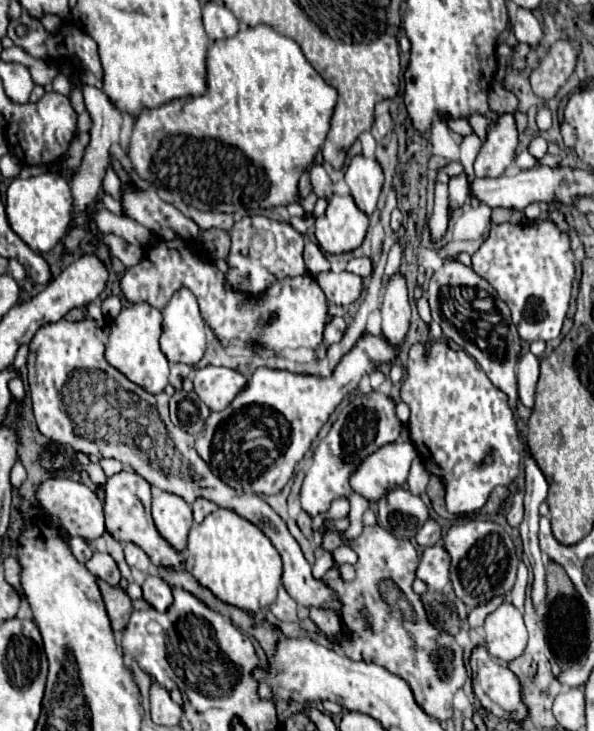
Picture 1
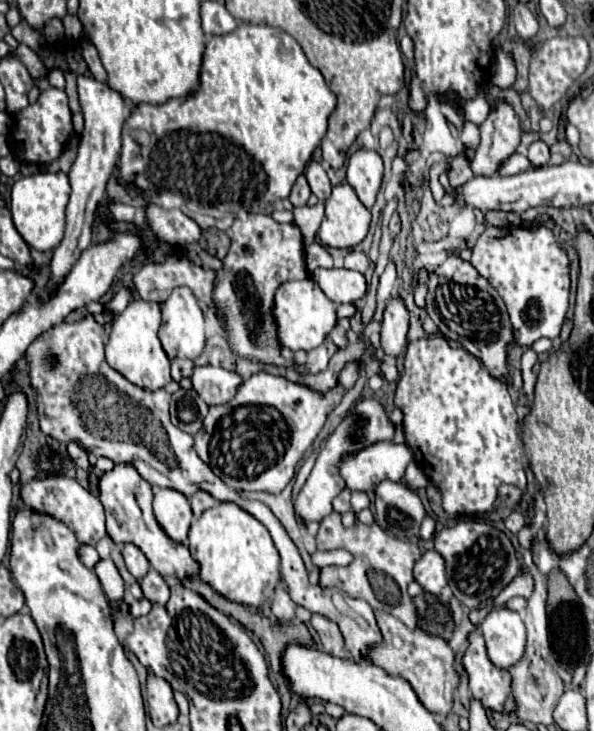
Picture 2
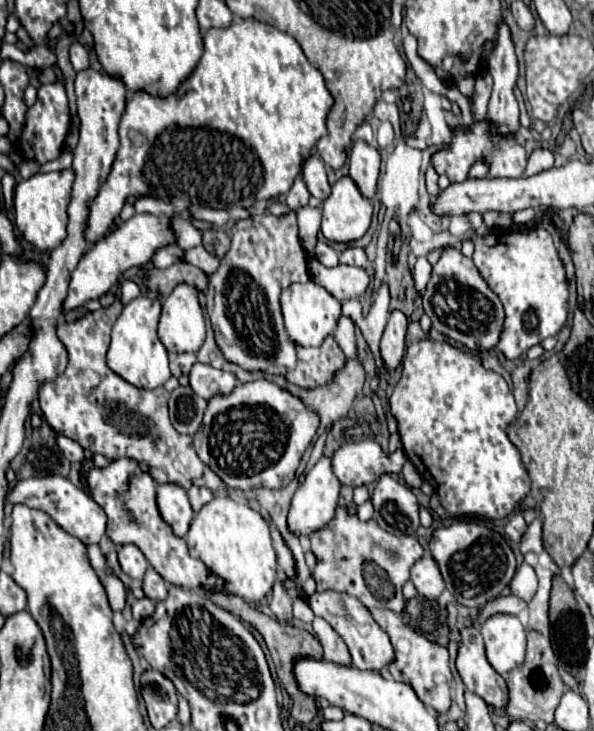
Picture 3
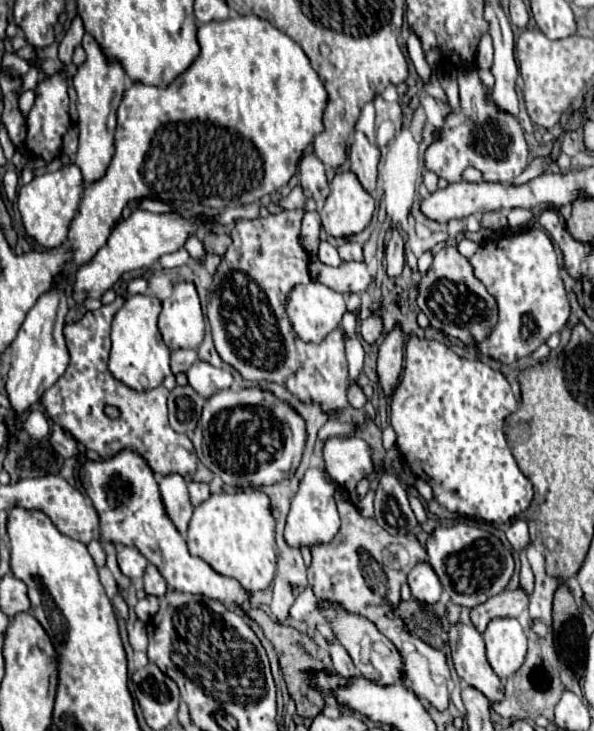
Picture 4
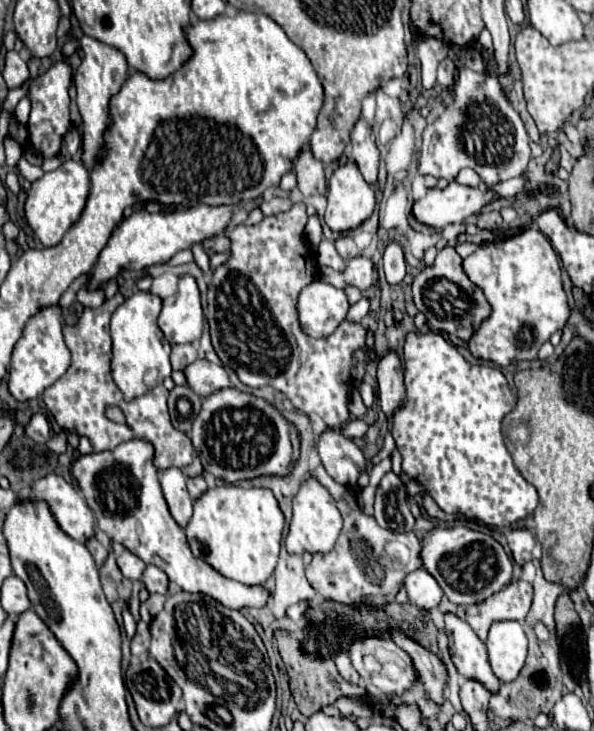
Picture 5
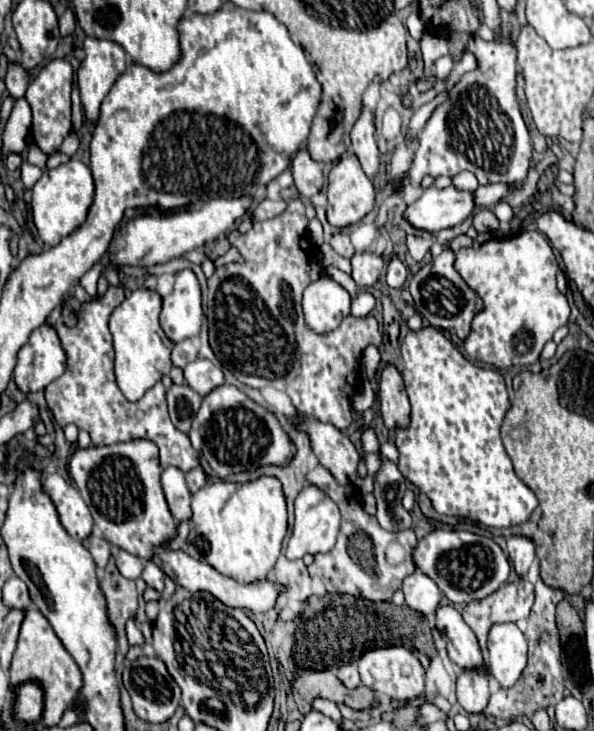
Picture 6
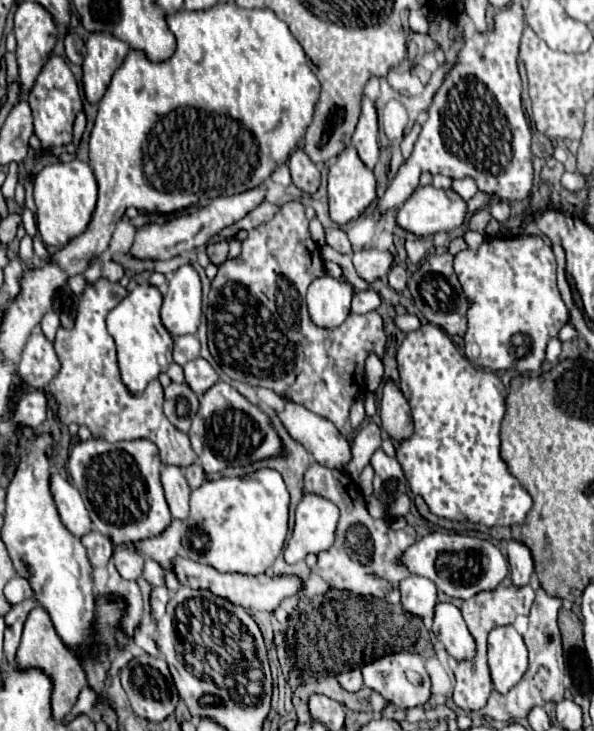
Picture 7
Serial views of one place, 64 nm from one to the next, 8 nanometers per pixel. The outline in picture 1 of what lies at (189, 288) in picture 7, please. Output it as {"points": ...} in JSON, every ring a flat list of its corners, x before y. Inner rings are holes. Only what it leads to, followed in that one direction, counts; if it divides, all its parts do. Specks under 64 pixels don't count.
{"points":[[188,288,178,290,172,296,172,300,168,302,168,306,162,310,162,316,164,316,164,322,162,322,160,348,162,348,164,356,168,358,168,362,172,362,172,364,182,362,188,366,196,366,206,350,206,326,200,316,198,302,196,302,194,294]]}

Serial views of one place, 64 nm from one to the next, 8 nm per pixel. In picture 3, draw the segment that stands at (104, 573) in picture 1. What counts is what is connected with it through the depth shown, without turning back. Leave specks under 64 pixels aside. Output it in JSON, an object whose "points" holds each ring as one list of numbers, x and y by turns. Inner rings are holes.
{"points":[[110,566,106,568,106,576,104,576,102,584,104,584,104,588,106,588,110,608,112,608,112,610,124,610,124,604,126,604,126,588,124,588,124,584,120,582,120,578,112,572]]}

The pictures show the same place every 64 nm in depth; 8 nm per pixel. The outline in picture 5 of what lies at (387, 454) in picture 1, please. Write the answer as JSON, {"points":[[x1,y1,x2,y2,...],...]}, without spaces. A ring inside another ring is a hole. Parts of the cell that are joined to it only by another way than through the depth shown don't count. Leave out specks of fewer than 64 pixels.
{"points":[[324,430,318,438,316,448,326,472,336,482,348,488,356,488,360,472,366,470,366,458,360,446,336,430]]}

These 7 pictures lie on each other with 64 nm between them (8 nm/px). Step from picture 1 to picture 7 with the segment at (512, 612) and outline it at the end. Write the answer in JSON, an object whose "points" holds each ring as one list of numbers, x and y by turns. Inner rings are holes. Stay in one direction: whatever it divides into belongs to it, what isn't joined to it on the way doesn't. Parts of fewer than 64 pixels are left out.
{"points":[[514,626,494,628,488,636,488,666,498,692,508,692,526,672,528,652]]}

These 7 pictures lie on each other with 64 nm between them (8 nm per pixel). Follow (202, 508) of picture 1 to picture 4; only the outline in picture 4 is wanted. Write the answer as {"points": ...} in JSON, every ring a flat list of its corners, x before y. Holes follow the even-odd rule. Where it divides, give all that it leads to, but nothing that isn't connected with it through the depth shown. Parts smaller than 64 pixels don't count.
{"points":[[190,482,190,484,188,484,188,490,190,490,190,502,192,502,192,506,202,504,202,502,210,496,210,488,208,488,208,484]]}

